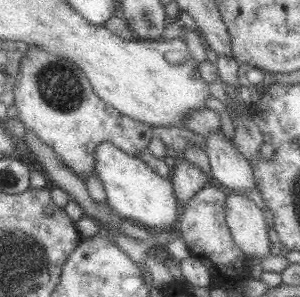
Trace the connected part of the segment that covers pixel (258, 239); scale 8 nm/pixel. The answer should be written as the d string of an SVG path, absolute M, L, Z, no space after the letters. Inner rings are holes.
M239 192L227 196L225 205L226 222L235 244L251 258L262 259L271 254L269 225L265 223L261 208Z

